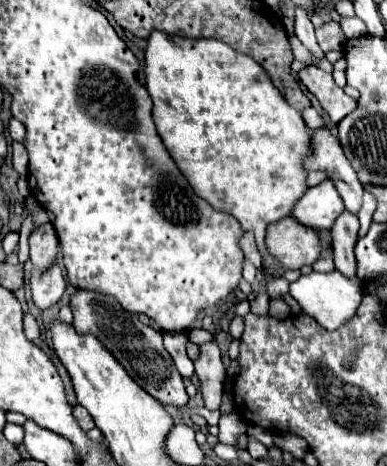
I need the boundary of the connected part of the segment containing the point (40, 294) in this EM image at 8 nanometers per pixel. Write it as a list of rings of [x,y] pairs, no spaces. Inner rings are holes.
[[[54,265],[46,273],[40,273],[34,269],[32,277],[30,277],[30,287],[32,287],[32,297],[34,297],[36,307],[50,309],[62,297],[66,283],[64,283],[60,267]]]

